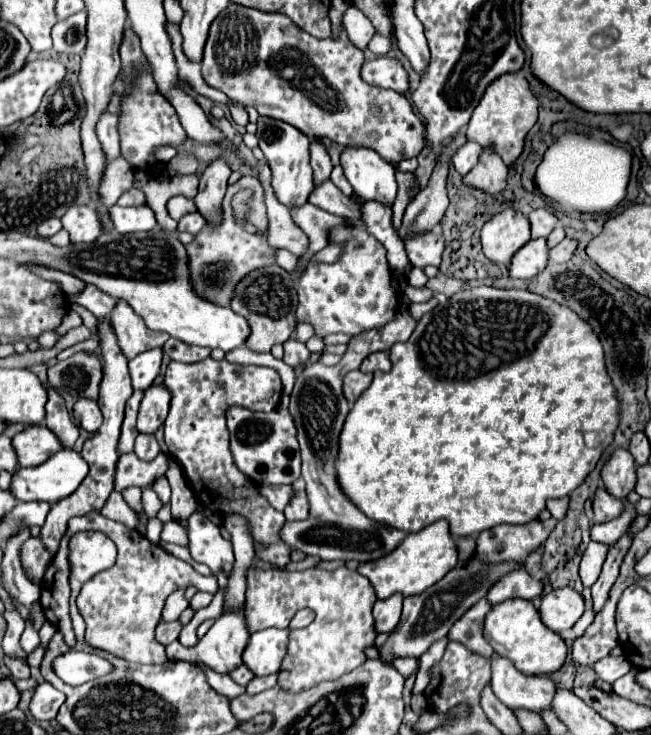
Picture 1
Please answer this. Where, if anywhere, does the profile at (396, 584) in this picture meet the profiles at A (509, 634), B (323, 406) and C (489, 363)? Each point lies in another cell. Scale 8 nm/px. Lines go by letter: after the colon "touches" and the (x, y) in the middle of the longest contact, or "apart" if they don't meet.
A: apart
B: touches (387, 553)
C: touches (433, 523)

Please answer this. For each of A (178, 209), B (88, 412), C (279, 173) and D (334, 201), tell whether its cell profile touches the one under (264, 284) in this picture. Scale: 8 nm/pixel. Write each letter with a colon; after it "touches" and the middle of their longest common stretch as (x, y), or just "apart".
A: apart
B: apart
C: apart
D: apart

